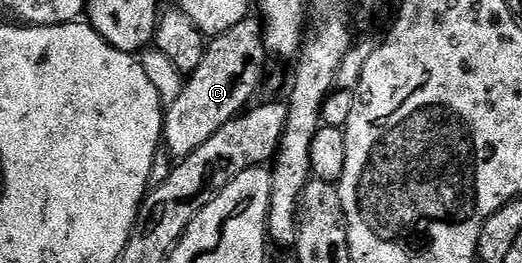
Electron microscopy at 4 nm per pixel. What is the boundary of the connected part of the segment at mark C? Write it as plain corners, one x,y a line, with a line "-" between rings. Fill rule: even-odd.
253,16
244,18
242,22
235,24
235,28
216,35
206,45
205,55
199,66
195,68
193,74
184,79
179,96
175,96
175,100
168,103
163,114
165,129
163,142
174,159
180,160
190,154
196,146
203,145
212,134
219,132
219,128
227,125
232,118
236,118
254,101
253,93
260,88
261,77
265,74
265,58
267,59
267,51
263,27

